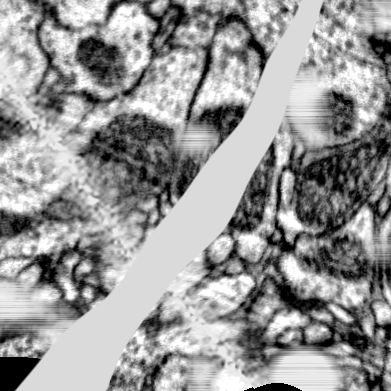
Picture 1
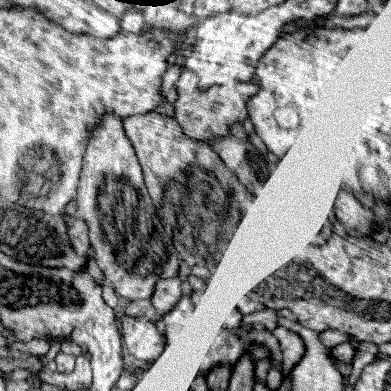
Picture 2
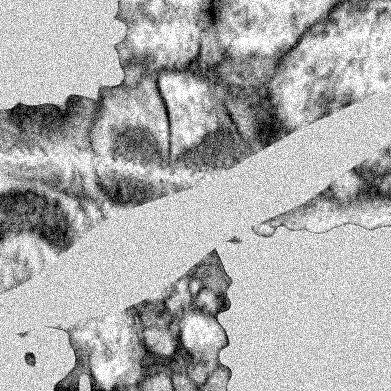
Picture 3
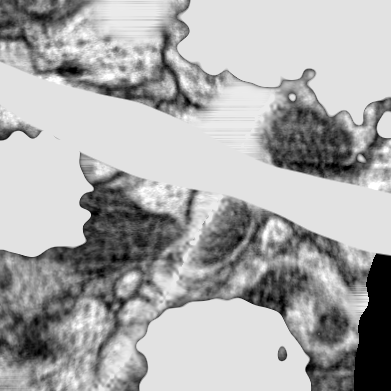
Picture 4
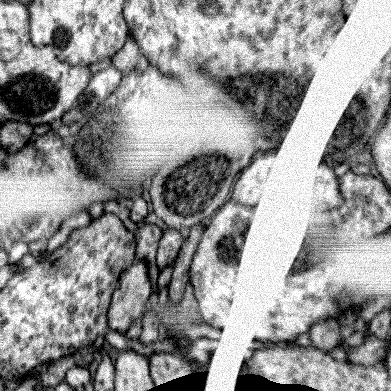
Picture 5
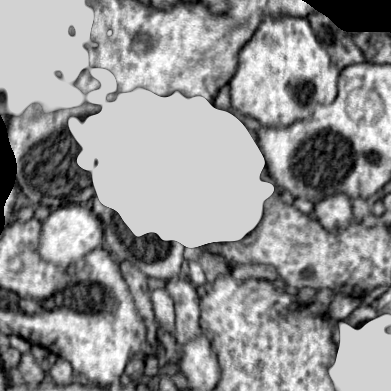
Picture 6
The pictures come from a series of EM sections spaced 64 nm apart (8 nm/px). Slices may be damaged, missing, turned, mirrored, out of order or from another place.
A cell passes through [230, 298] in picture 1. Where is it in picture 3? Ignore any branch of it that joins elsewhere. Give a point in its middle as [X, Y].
[156, 340]

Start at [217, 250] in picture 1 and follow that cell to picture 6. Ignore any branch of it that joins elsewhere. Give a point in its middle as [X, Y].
[164, 316]

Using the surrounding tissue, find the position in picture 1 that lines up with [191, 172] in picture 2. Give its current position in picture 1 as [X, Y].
[130, 116]

